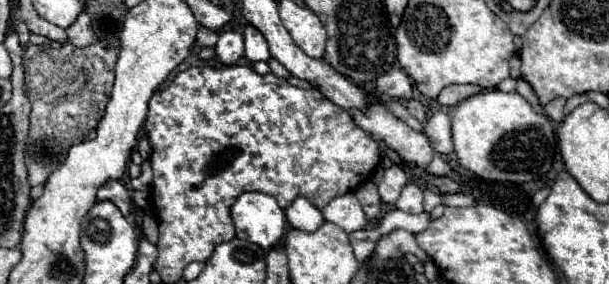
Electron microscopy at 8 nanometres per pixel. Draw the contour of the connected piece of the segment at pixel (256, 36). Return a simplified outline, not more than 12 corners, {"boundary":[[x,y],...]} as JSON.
{"boundary":[[254,25],[244,27],[246,59],[268,61],[268,41]]}

